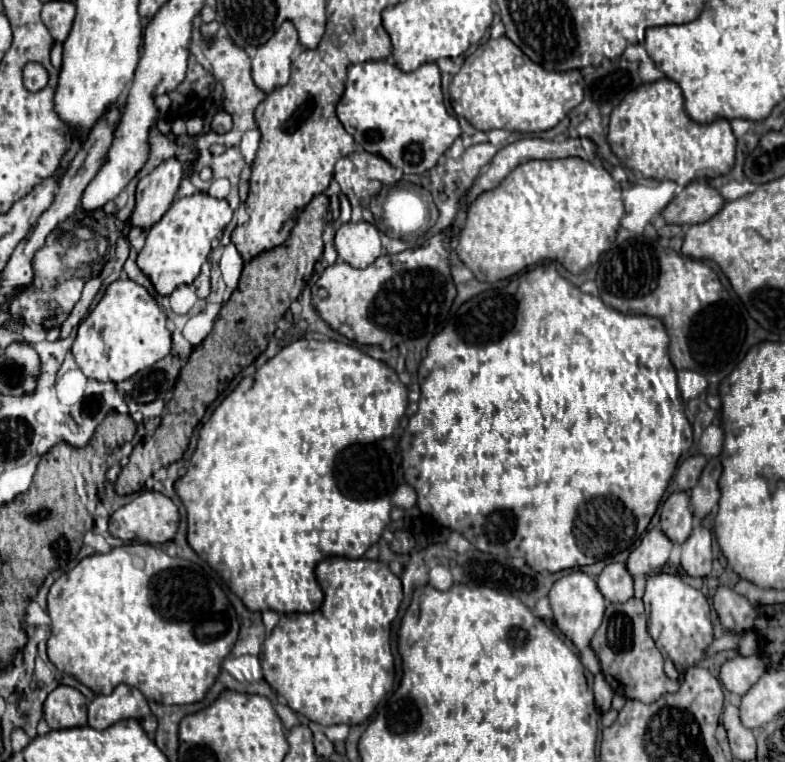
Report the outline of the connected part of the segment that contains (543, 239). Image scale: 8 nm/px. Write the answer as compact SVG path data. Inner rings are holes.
M580 157L554 161L526 161L518 165L496 189L482 193L470 207L464 229L458 237L458 257L474 273L478 281L500 281L518 275L528 265L542 259L554 259L570 273L582 273L594 265L598 257L612 245L624 217L622 187L612 175Z

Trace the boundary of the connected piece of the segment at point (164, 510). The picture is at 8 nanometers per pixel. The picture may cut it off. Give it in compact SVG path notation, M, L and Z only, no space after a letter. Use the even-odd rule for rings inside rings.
M148 491L138 495L132 503L124 505L110 517L110 535L120 537L122 541L140 541L140 543L152 543L152 545L162 545L174 539L180 523L180 513L178 507L162 493Z

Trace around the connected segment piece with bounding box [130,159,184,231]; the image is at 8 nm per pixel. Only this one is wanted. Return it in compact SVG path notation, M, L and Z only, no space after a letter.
M168 159L160 163L152 173L140 179L136 187L136 207L130 215L130 225L148 231L170 209L180 177L184 173L182 163Z

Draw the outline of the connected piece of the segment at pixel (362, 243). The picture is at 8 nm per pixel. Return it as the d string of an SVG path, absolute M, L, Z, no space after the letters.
M366 221L344 223L336 231L334 247L340 259L352 267L368 267L380 257L380 231Z

